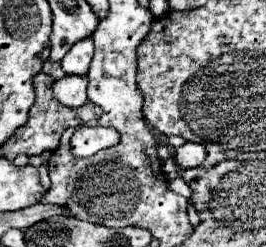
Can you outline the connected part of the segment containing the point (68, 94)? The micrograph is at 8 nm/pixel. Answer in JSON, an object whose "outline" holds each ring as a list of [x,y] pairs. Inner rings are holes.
{"outline":[[[66,76],[66,78],[60,78],[54,82],[52,92],[54,92],[54,98],[58,98],[58,102],[76,108],[76,106],[84,106],[88,102],[86,88],[88,88],[86,76]]]}

